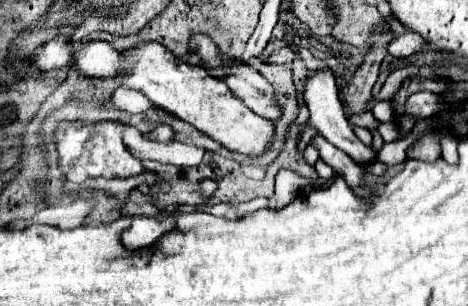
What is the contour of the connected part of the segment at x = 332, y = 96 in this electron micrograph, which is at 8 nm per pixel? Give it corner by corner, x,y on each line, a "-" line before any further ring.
324,67
324,69
314,69
310,71
308,79
304,81
304,103
310,111
310,119
308,123
302,127
300,135
304,133
306,127
314,127
322,137
326,137
334,147
342,149
346,155
350,155
358,165
362,163
368,163
368,161
376,161
376,151
368,145
364,145
352,131
350,127
350,121
346,119
346,113
344,113
344,105
340,101
340,91
338,91
338,85
336,85
336,77
332,73
330,67

